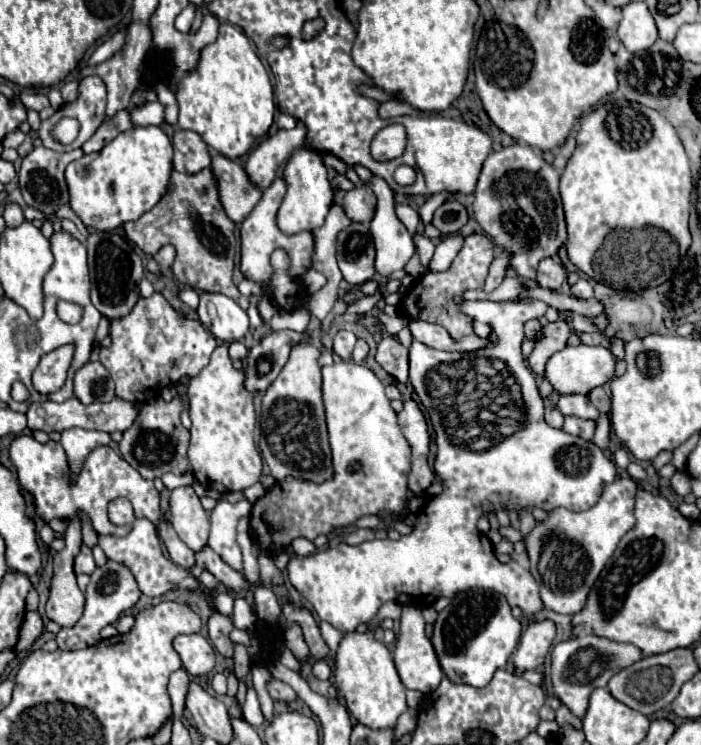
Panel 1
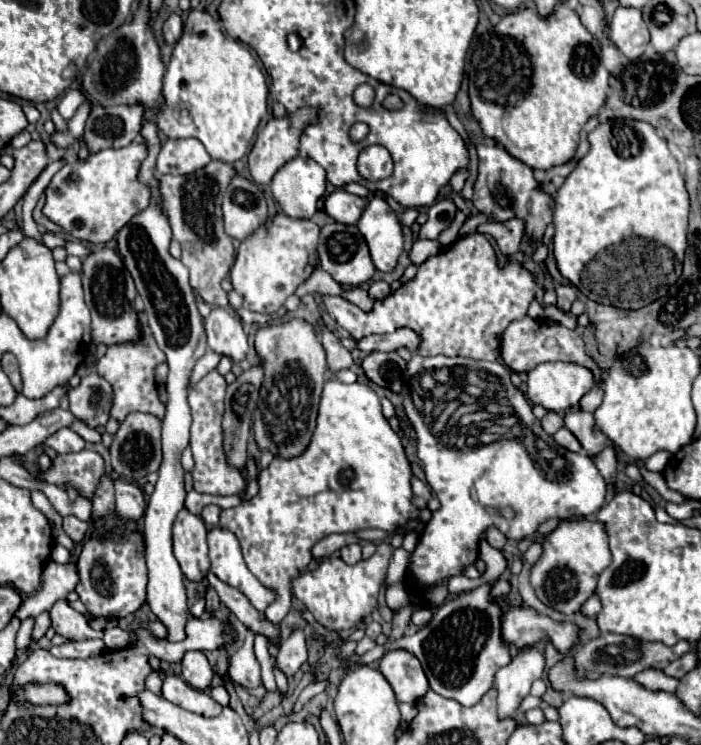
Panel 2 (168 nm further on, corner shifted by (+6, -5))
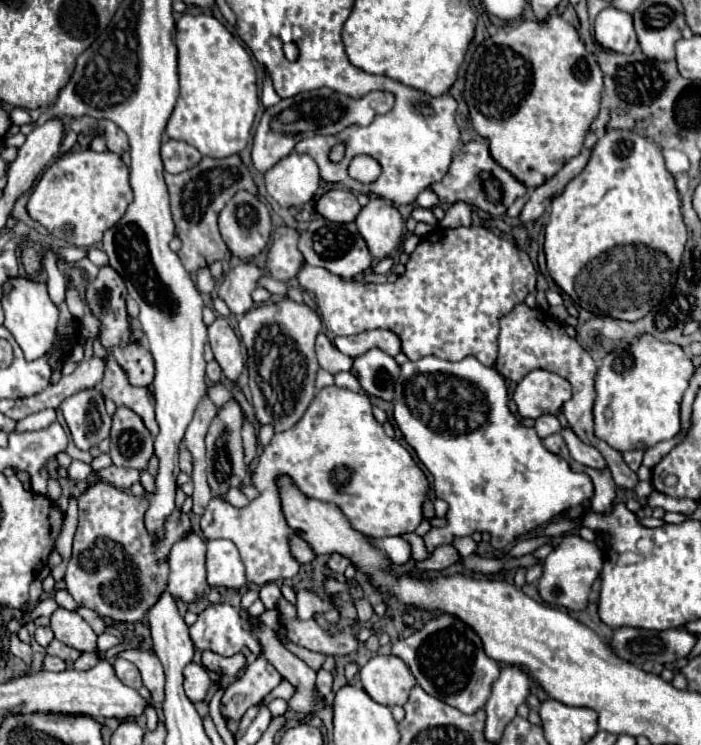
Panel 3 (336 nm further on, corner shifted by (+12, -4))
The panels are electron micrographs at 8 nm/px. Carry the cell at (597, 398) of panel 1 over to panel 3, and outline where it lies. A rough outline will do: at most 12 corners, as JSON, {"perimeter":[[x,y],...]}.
{"perimeter":[[518,304],[500,320],[496,370],[520,382],[544,368],[572,382],[562,406],[618,486],[638,482],[594,436],[596,364],[548,312]]}

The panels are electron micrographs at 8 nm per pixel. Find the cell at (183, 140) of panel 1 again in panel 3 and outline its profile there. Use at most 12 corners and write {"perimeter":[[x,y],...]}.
{"perimeter":[[178,140],[162,144],[164,170],[180,174],[202,160],[202,154]]}

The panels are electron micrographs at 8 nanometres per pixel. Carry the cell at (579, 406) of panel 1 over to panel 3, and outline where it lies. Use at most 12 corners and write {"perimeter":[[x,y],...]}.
{"perimeter":[[570,426],[560,434],[566,440],[572,460],[606,468],[602,454],[574,434]]}

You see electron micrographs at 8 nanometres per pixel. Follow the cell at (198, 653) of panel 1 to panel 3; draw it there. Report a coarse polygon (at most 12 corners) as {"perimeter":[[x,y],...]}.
{"perimeter":[[202,664],[184,668],[184,690],[192,702],[204,700],[212,680]]}

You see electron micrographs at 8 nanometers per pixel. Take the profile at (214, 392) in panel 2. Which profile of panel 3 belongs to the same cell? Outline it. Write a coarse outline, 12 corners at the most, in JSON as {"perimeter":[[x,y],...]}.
{"perimeter":[[230,488],[224,500],[232,506],[246,506],[248,498],[240,488]]}

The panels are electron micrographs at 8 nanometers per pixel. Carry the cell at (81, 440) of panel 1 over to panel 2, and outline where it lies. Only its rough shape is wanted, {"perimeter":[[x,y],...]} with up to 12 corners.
{"perimeter":[[72,429],[56,431],[44,441],[58,453],[84,449],[84,439]]}

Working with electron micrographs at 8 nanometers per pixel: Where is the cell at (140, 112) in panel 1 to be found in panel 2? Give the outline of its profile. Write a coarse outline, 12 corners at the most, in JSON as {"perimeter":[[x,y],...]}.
{"perimeter":[[190,11],[160,131],[212,159],[250,151],[266,79],[249,46]]}

